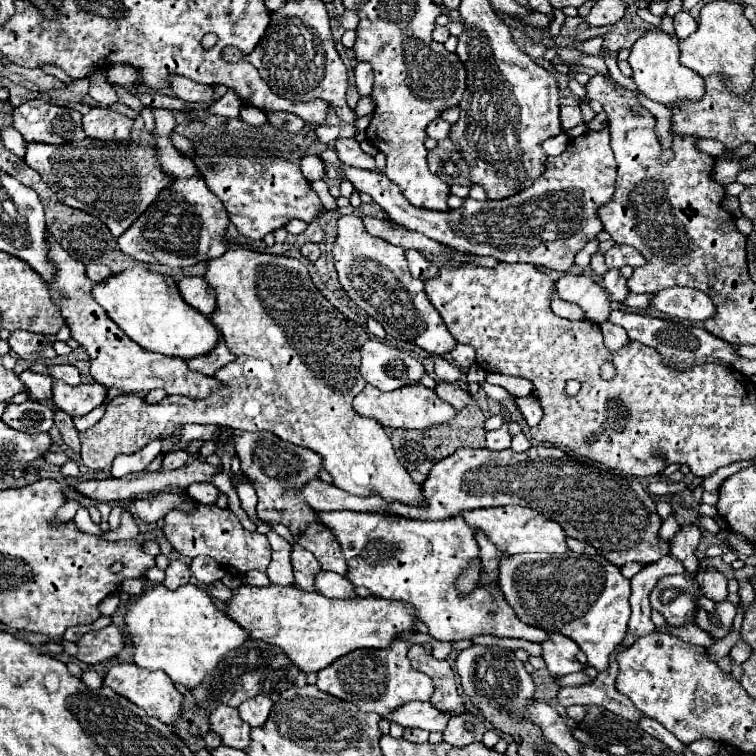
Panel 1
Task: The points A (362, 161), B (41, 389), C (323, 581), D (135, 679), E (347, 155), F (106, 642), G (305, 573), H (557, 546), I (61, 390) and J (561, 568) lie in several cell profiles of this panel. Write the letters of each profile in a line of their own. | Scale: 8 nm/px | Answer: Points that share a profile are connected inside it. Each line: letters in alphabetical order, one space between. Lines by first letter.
A E
B
C
D
F
G
H
I
J

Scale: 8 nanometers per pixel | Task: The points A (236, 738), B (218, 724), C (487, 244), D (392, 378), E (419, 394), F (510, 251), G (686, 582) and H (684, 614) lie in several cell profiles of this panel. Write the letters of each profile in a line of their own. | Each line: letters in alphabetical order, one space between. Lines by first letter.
A B
C F
D
E
G H

